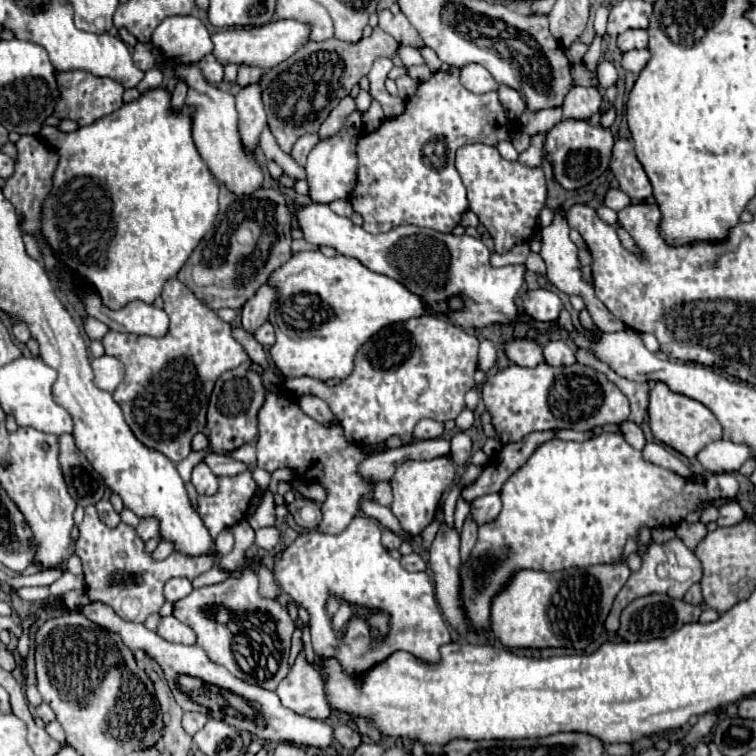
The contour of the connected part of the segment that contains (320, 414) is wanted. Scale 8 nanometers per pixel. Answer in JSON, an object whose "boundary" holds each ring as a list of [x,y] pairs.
{"boundary":[[[301,395],[299,397],[299,407],[301,407],[303,413],[307,413],[309,417],[313,417],[319,423],[329,425],[335,419],[331,409],[329,409],[329,405],[323,399],[315,397],[315,395]]]}

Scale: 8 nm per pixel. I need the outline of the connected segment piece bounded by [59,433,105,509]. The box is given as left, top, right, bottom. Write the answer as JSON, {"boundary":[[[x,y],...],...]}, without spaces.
{"boundary":[[[69,433],[59,437],[59,463],[61,463],[61,471],[69,487],[69,493],[79,507],[85,509],[89,505],[95,505],[103,497],[105,483],[101,475],[91,467],[85,455],[75,447],[73,435]]]}

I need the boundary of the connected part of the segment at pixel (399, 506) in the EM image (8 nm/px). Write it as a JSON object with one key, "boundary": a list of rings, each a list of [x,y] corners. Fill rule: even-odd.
{"boundary":[[[437,457],[431,461],[407,461],[397,467],[391,485],[393,485],[393,513],[401,523],[401,529],[411,535],[419,535],[435,517],[437,505],[441,501],[441,495],[455,479],[455,467],[449,461],[449,457]]]}

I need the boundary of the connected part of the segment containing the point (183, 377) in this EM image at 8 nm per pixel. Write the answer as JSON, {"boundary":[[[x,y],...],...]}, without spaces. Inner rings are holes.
{"boundary":[[[169,279],[163,287],[161,297],[165,301],[165,313],[171,319],[169,333],[163,339],[135,337],[135,335],[109,331],[103,339],[103,345],[105,345],[107,355],[117,357],[125,365],[125,385],[121,383],[117,387],[117,391],[113,393],[113,399],[121,405],[127,425],[131,427],[131,431],[141,443],[165,453],[171,461],[179,463],[191,453],[193,435],[199,431],[205,431],[207,401],[209,401],[215,381],[219,379],[221,373],[241,365],[249,357],[245,349],[233,339],[231,325],[221,321],[213,309],[197,301],[197,297],[181,281]]]}

